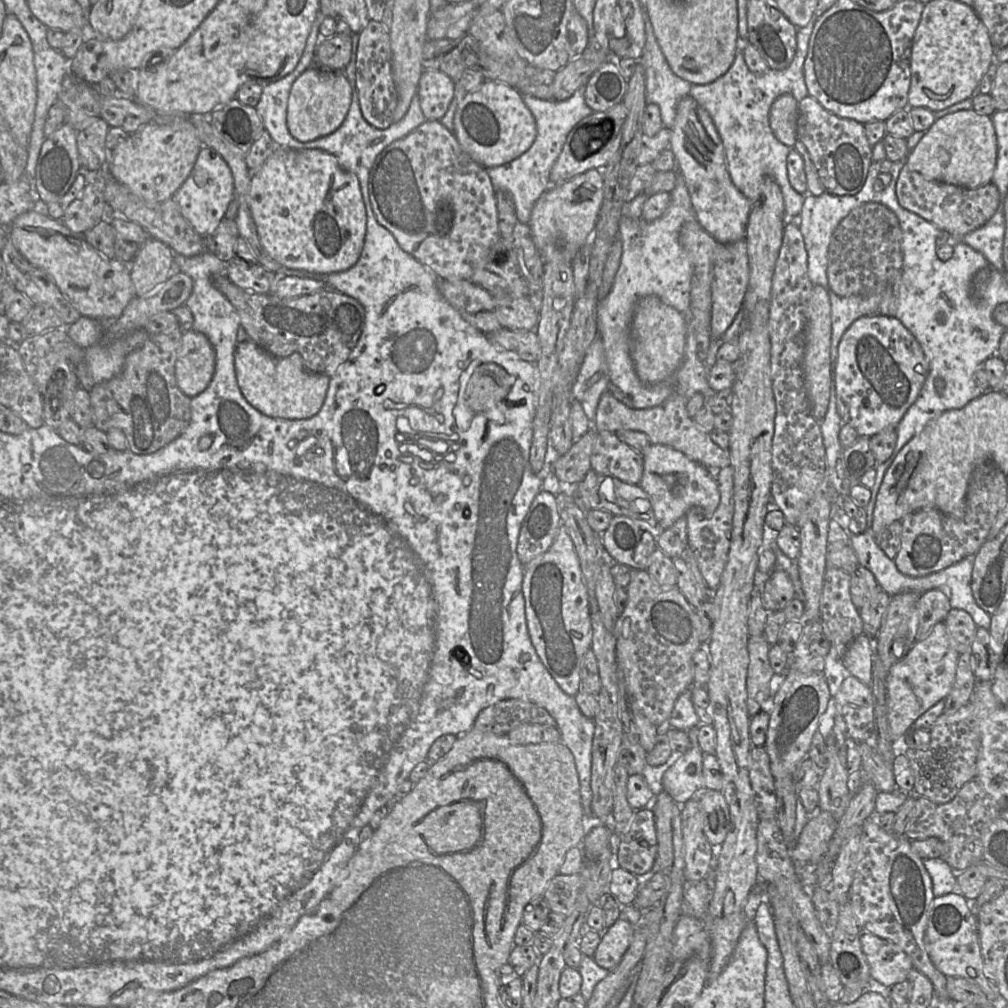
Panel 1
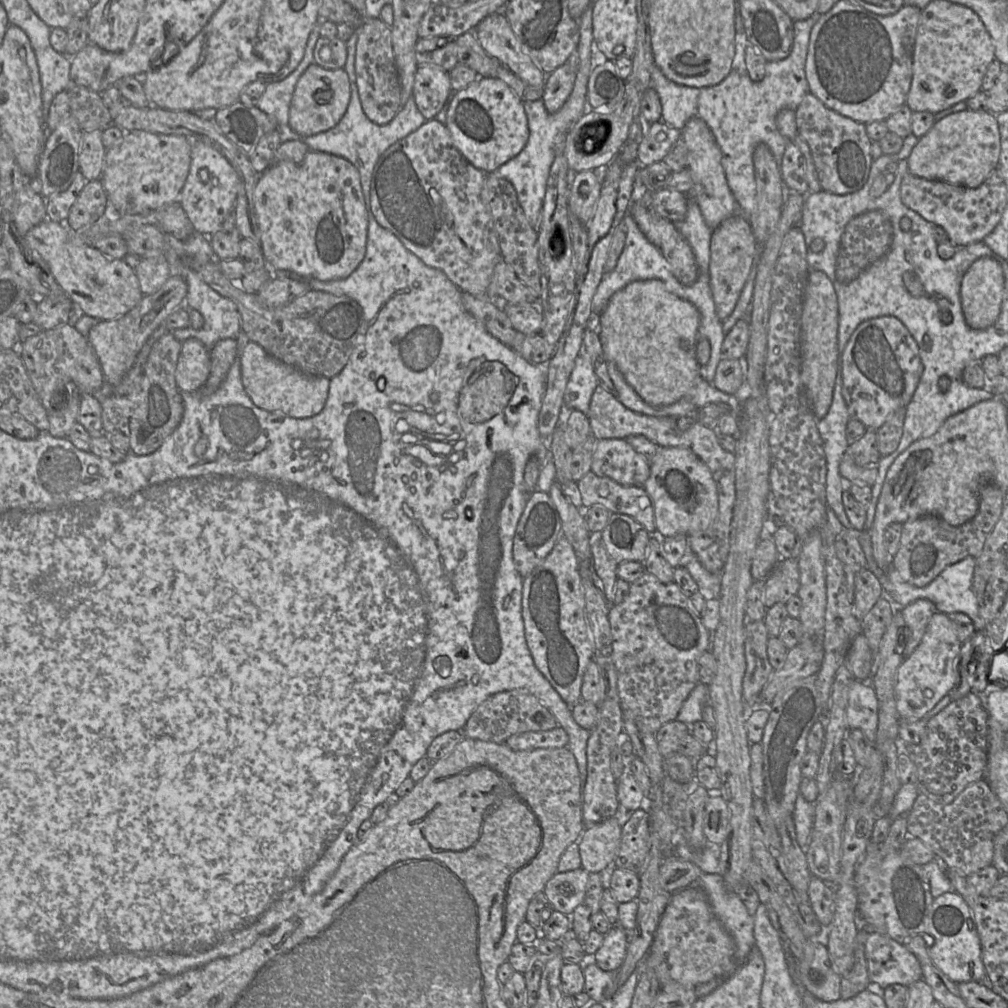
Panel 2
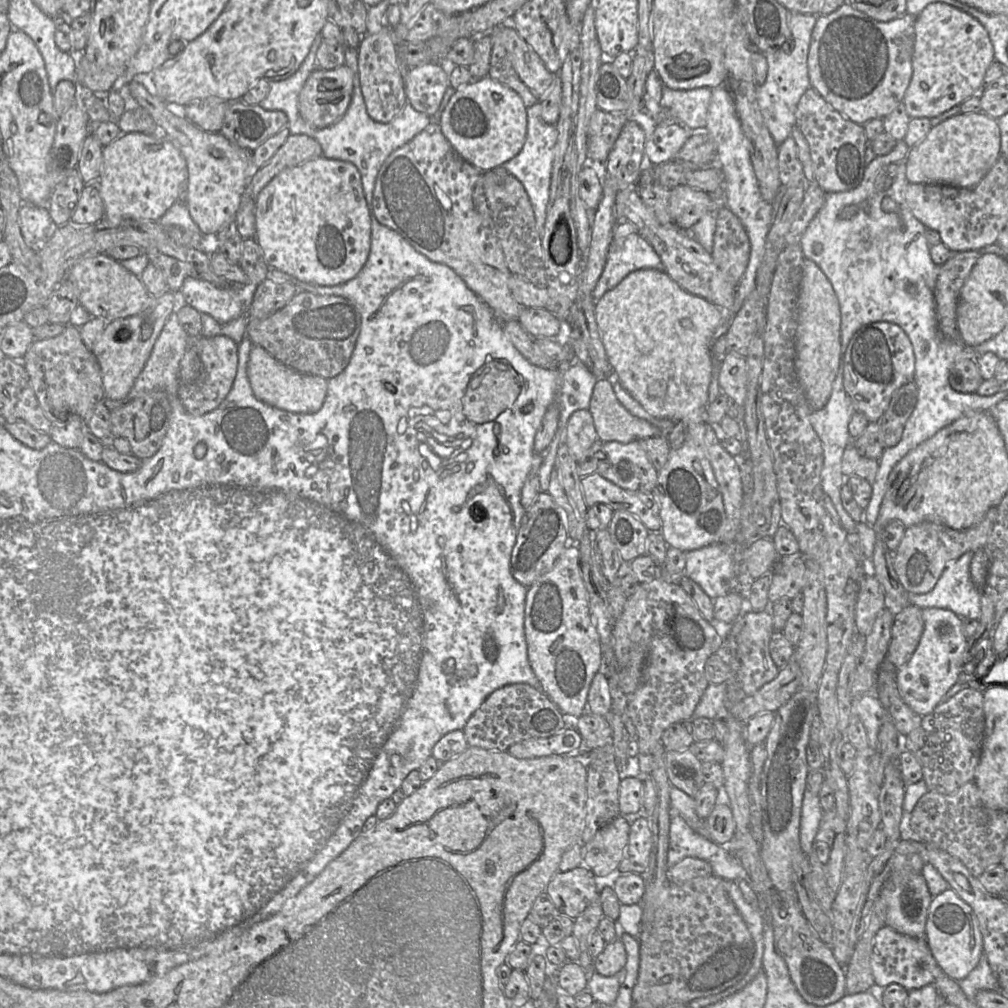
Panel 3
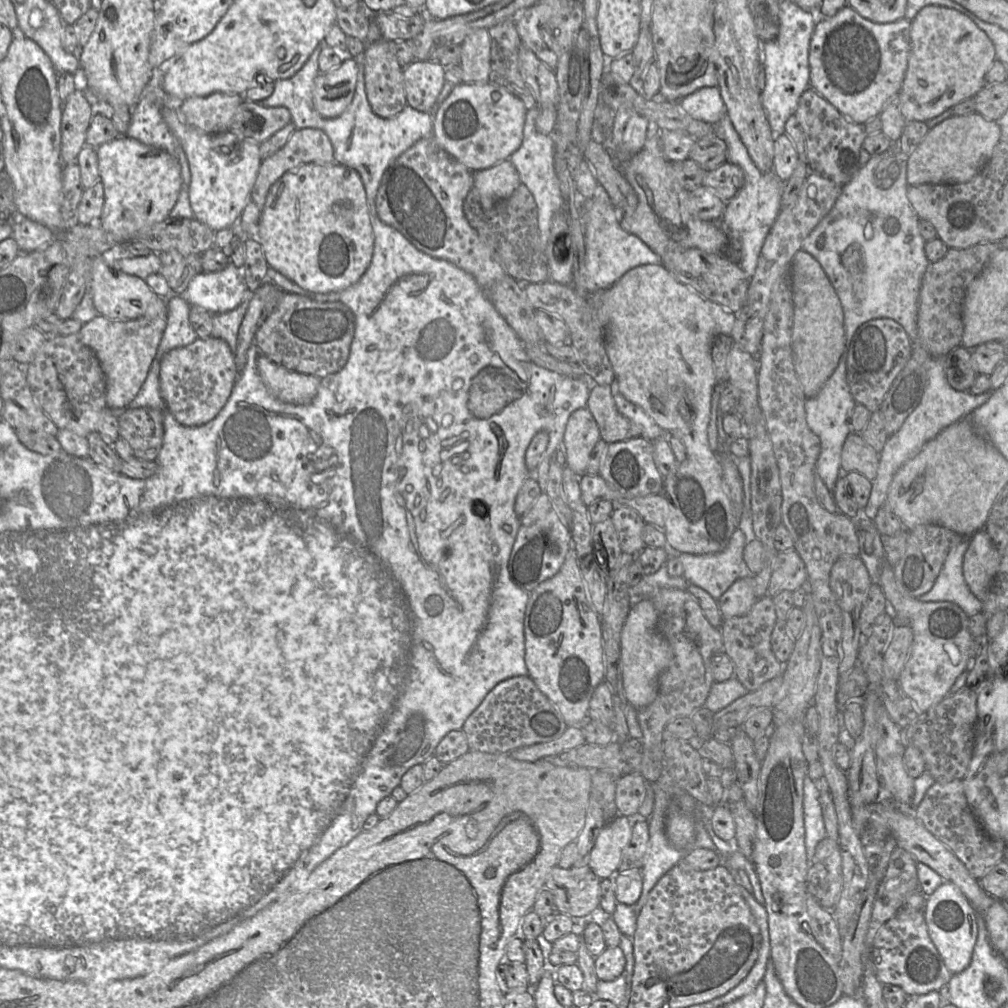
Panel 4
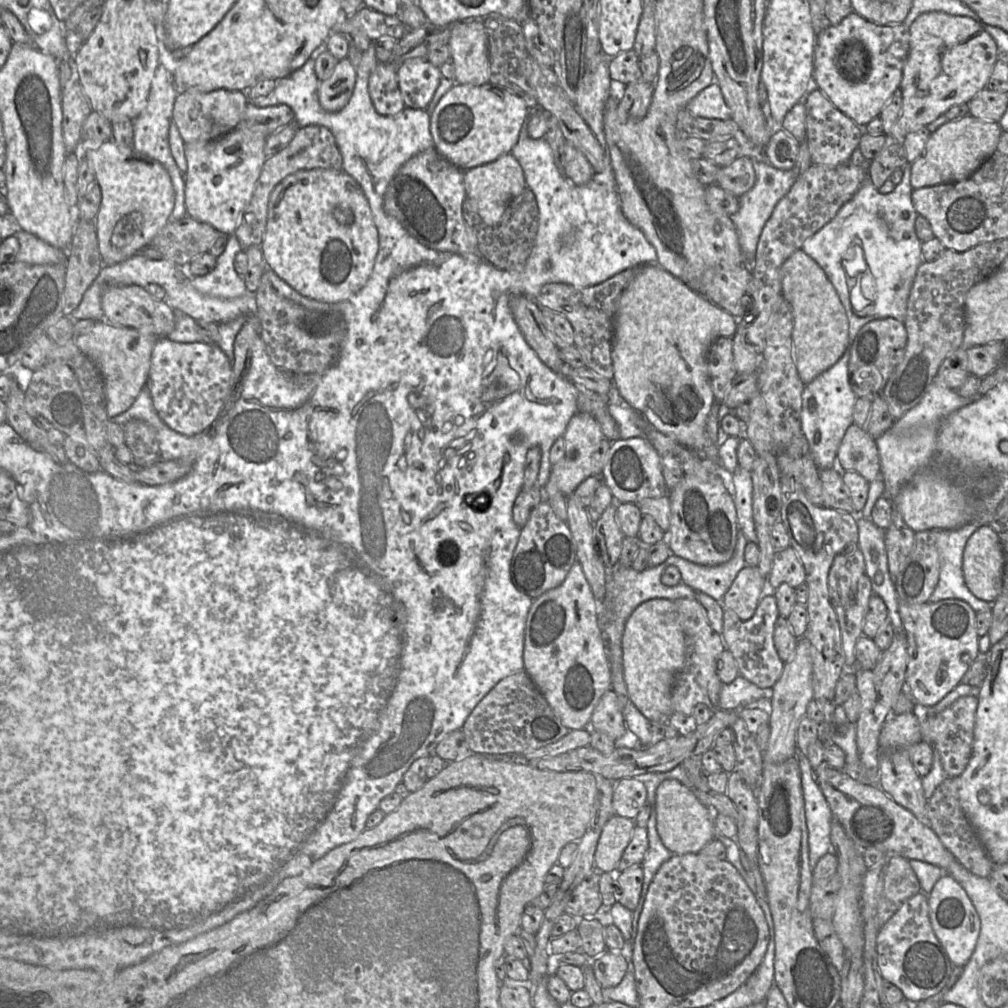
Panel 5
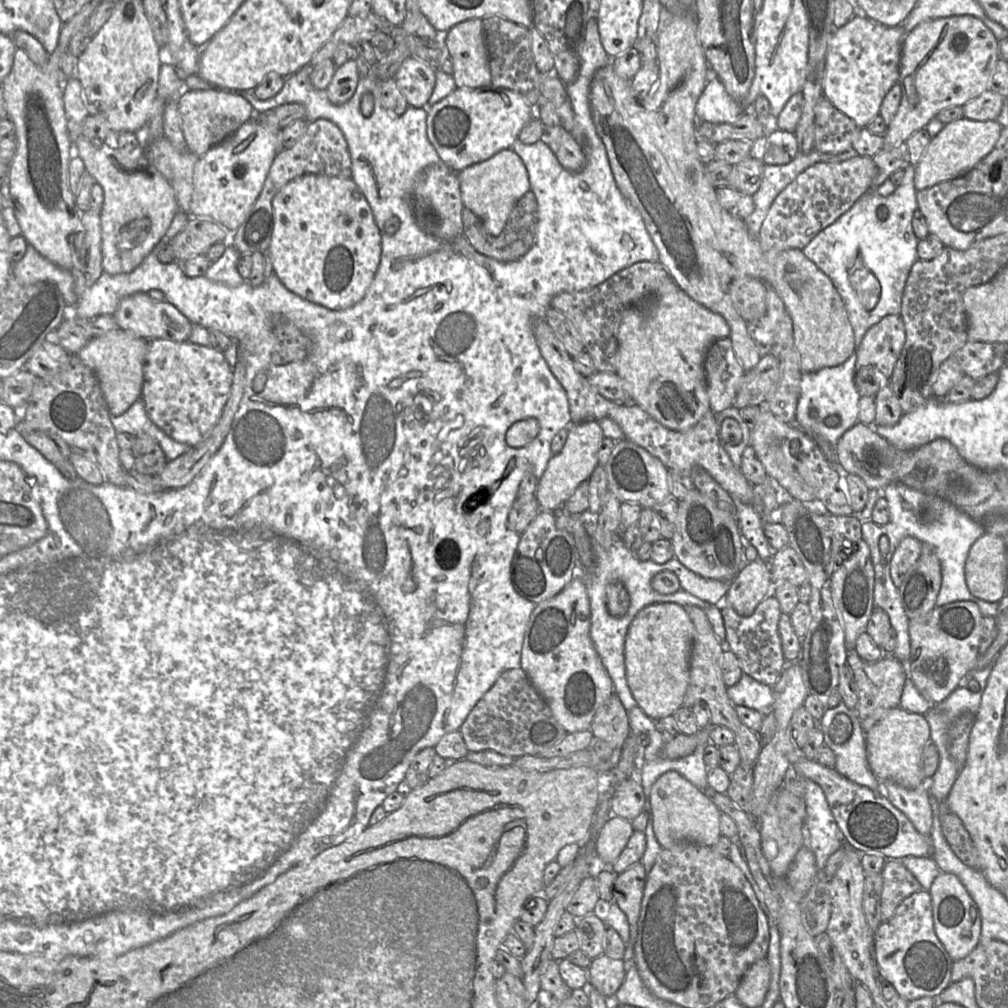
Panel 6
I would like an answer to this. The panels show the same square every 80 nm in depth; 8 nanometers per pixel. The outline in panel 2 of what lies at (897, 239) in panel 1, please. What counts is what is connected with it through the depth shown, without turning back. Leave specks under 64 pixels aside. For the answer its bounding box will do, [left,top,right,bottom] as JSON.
[835,210,892,284]

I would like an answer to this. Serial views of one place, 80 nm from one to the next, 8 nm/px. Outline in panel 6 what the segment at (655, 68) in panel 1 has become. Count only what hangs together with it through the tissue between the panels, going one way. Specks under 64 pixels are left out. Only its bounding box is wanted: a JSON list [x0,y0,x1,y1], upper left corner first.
[695,78,745,124]

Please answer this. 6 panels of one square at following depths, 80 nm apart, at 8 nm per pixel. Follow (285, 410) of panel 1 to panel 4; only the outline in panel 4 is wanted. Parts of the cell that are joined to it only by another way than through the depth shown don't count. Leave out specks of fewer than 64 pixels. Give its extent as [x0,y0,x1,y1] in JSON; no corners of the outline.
[256,353,321,405]

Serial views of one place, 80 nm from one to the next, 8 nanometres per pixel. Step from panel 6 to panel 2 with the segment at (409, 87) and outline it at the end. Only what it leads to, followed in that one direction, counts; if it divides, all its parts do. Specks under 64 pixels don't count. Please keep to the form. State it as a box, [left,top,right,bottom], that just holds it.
[411,64,450,121]

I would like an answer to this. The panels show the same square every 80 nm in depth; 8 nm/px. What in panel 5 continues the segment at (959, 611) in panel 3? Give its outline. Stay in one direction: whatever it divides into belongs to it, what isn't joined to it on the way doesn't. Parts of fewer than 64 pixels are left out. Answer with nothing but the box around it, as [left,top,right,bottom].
[930,519,993,613]

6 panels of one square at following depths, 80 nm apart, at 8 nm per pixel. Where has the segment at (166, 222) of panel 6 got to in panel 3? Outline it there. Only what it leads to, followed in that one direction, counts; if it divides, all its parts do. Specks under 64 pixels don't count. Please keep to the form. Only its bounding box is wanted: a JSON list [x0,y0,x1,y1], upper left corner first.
[100,132,188,221]

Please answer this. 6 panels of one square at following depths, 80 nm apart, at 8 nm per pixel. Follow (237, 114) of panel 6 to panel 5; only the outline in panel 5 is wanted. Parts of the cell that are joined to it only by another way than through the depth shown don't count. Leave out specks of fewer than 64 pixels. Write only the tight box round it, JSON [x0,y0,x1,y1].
[173,89,249,143]

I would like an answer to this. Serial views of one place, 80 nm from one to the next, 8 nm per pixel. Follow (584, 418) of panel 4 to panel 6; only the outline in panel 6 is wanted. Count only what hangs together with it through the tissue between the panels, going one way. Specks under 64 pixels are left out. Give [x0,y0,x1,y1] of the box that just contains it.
[535,420,603,511]

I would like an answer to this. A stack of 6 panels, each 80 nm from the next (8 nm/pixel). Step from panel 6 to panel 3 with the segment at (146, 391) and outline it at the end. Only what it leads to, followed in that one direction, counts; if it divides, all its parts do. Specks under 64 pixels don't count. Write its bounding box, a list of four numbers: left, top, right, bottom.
[178,336,238,415]

